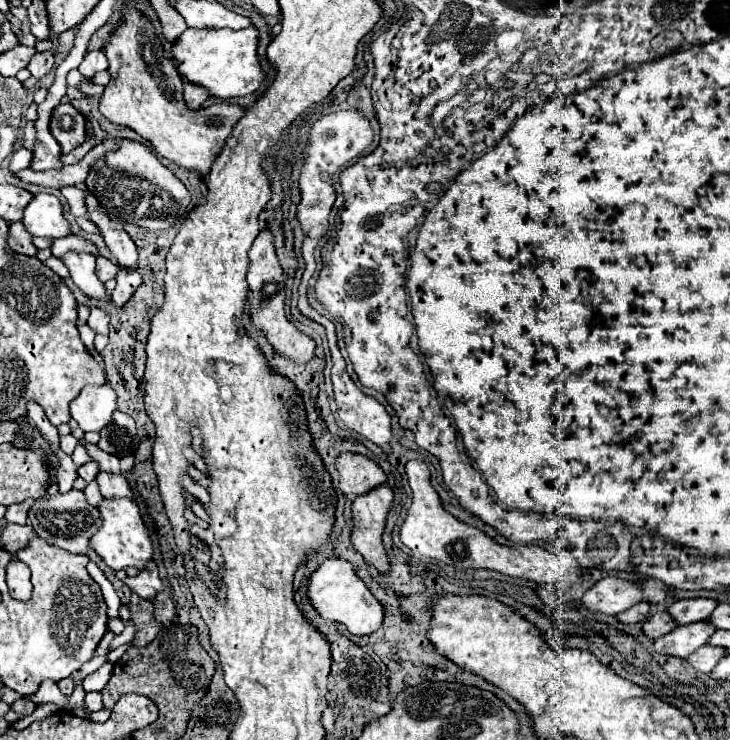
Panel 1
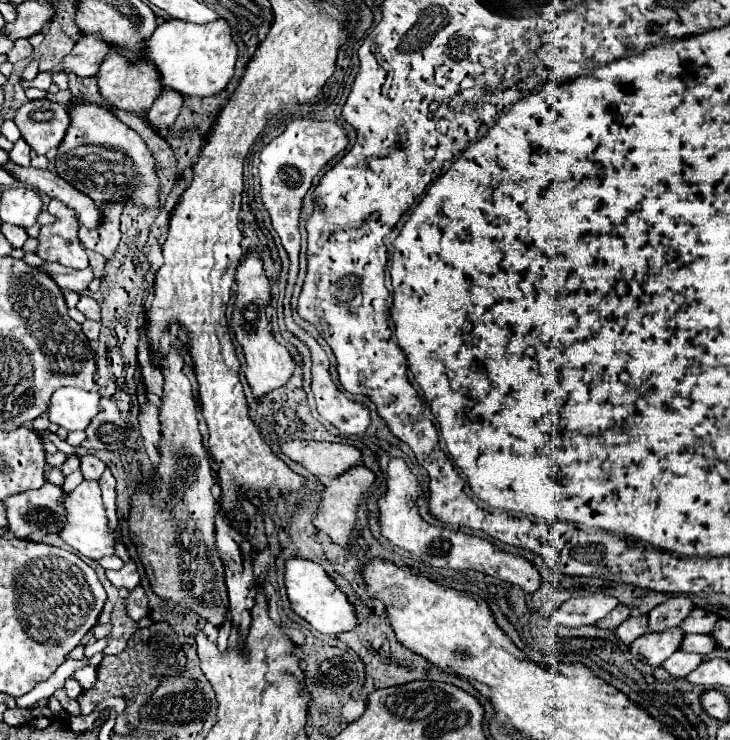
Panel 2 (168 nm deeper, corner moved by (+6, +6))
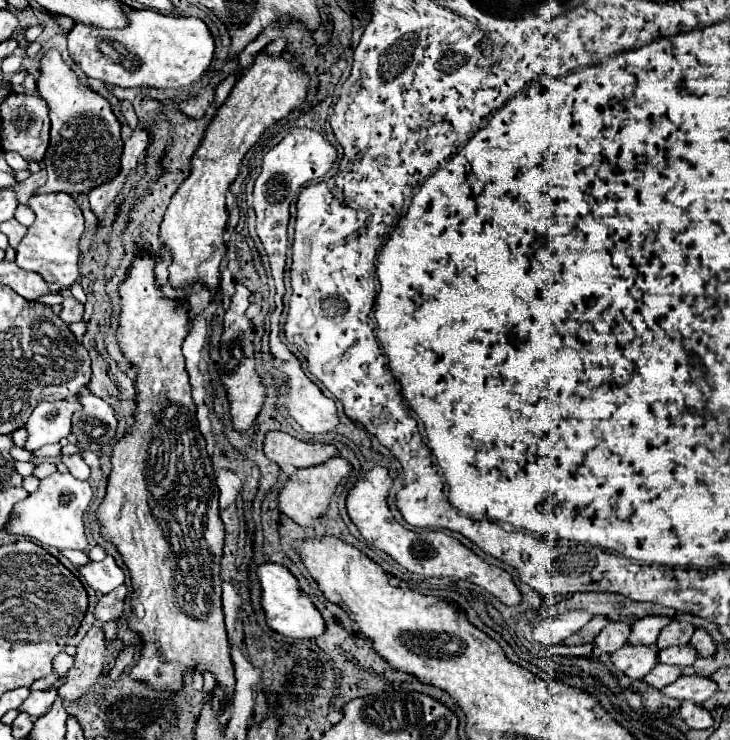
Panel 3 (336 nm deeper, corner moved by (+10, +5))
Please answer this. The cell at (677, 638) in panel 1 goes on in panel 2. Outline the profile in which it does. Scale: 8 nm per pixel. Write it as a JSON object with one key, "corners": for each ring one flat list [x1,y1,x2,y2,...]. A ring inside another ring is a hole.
{"corners":[[680,627,662,633,646,633,630,645,630,653,646,665,660,667,674,651,678,651,682,637,684,631,680,631]]}

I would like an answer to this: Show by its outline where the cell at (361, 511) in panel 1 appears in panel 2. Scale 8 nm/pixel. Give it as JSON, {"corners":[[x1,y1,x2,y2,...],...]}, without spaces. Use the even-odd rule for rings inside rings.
{"corners":[[356,465,352,469,348,469,346,473,338,475,336,479,332,479,328,485,324,485,322,491,322,501,318,507,316,517,312,519,314,527,322,533,326,533,334,543,348,547,348,539,350,533,354,531,354,521,356,521,356,507,360,497,370,489,370,485,374,483,374,473,370,469,366,469,364,465]]}

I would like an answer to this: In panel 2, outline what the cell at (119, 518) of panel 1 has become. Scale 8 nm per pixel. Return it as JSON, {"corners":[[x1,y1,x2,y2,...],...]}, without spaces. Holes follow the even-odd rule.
{"corners":[[82,481,74,491,64,493,60,503,66,511,66,523,58,531,58,535,64,543,68,543,72,549,90,559,102,559,106,555,114,555,114,535,108,531,108,519,98,481]]}

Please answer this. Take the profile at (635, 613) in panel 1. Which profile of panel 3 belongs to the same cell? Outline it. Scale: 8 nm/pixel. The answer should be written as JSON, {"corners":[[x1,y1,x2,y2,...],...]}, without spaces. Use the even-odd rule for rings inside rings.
{"corners":[[594,616,578,634,574,634,572,638,568,638,564,644,586,644,586,642,594,642,594,638,600,634,600,630,610,624,612,620,606,616]]}

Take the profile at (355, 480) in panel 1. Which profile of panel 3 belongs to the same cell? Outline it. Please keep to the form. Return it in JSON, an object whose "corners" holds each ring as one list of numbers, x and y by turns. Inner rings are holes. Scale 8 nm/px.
{"corners":[[268,432,264,440,264,454,280,466,292,464,296,468,310,468,338,456,340,450,332,444,302,442,286,432]]}

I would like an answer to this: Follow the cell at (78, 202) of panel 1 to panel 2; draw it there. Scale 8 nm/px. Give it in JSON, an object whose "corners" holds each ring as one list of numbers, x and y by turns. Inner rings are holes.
{"corners":[[52,199,46,209,56,217,56,221,40,227,38,249,34,253,44,261,60,265,88,265,88,255,78,239,80,221,74,209,56,199]]}

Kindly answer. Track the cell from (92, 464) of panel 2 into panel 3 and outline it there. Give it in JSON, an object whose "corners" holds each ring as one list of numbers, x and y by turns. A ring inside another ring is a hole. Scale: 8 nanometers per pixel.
{"corners":[[76,452,72,456,62,456,62,462,68,466,70,474,76,476,78,480,88,480,90,478,90,466,84,462,80,452]]}

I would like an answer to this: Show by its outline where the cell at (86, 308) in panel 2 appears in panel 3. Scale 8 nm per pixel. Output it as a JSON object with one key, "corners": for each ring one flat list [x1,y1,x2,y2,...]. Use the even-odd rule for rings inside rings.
{"corners":[[66,296,64,302,62,302,64,310,60,314,60,318,66,322,66,324,72,324,72,322,80,322,84,318,84,304,78,302,74,296]]}

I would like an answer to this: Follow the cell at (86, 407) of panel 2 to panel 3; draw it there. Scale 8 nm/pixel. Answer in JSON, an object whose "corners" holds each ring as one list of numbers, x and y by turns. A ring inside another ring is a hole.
{"corners":[[78,398,40,402,26,422,26,430,28,430,26,450,36,450,44,444,60,442,62,438,66,438,72,428,74,412,80,412]]}

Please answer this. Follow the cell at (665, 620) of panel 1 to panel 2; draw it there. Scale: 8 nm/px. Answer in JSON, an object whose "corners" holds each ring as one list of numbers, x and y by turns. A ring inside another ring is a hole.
{"corners":[[638,615,638,617,628,617,618,629,616,629,616,637,630,645,632,641,636,641,640,635,644,635,648,631,648,617,646,615]]}

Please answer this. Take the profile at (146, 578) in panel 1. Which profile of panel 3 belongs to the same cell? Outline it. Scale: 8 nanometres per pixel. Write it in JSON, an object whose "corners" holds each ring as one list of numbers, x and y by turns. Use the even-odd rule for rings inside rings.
{"corners":[[106,556,102,562,92,562,84,568,80,568,80,572,82,572,82,578,86,580,86,584,102,594,116,590,126,580,124,570,114,562,112,556]]}

